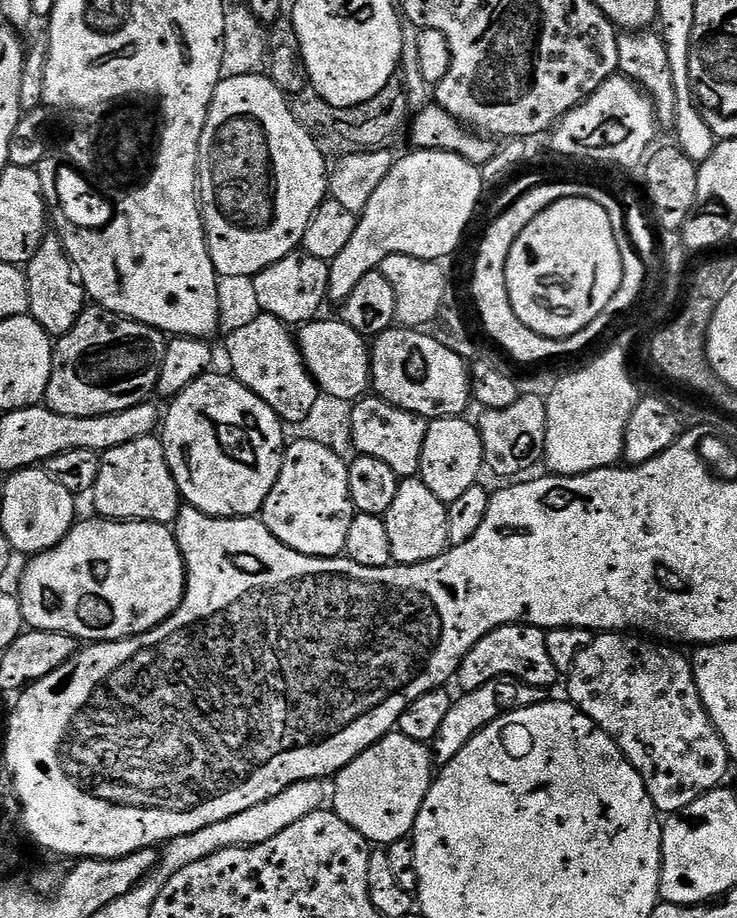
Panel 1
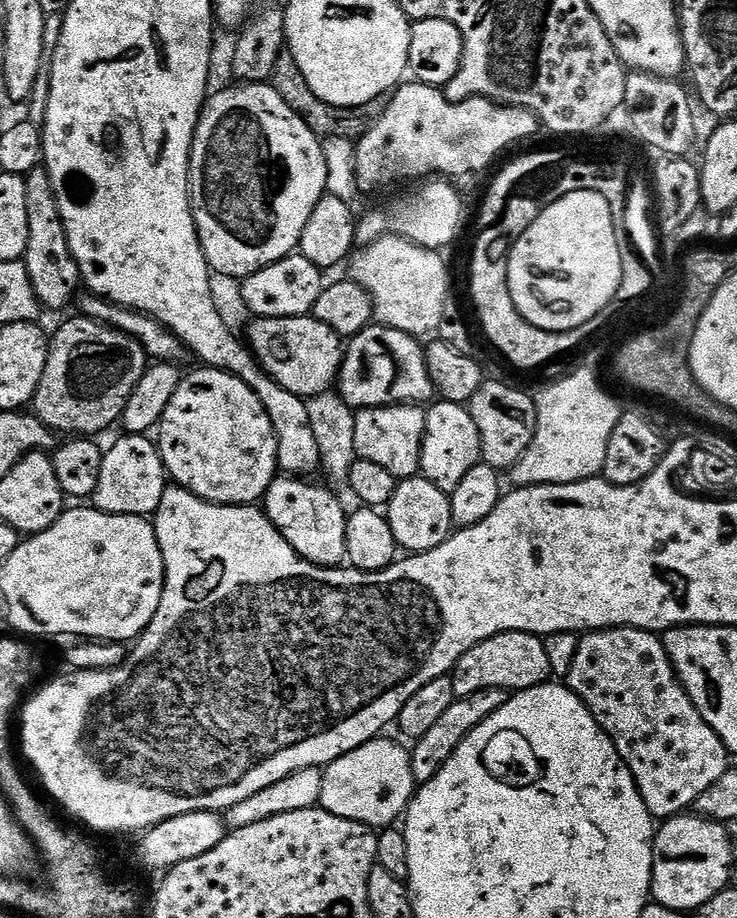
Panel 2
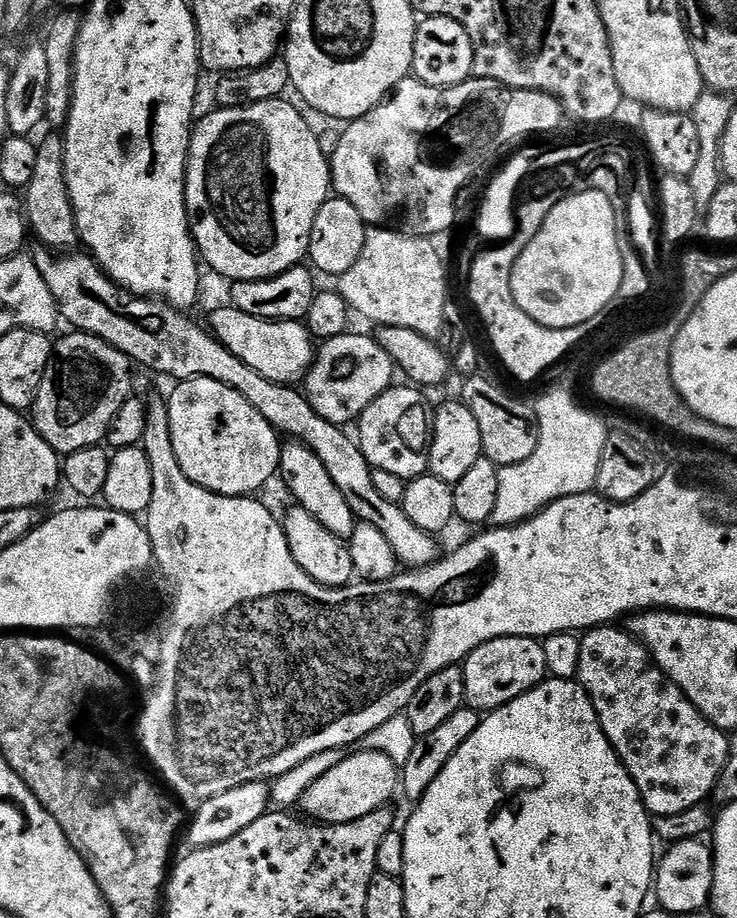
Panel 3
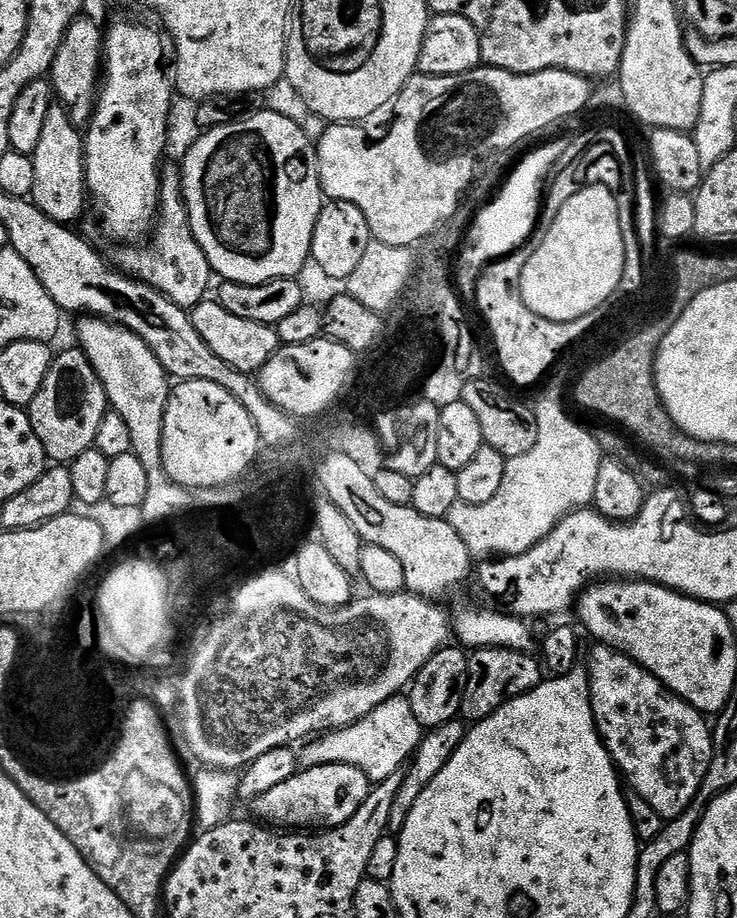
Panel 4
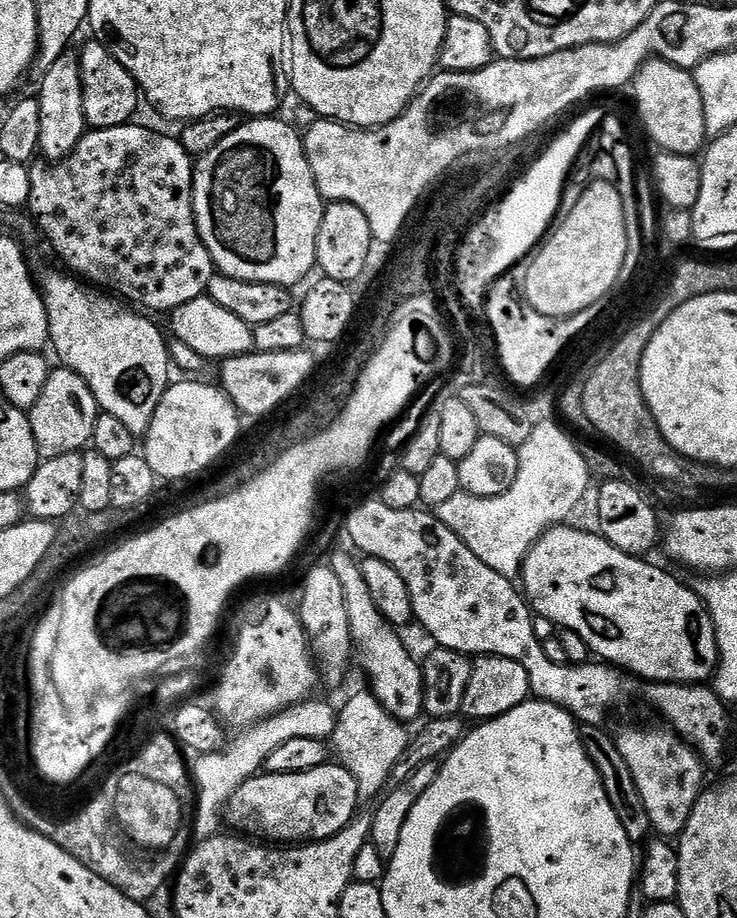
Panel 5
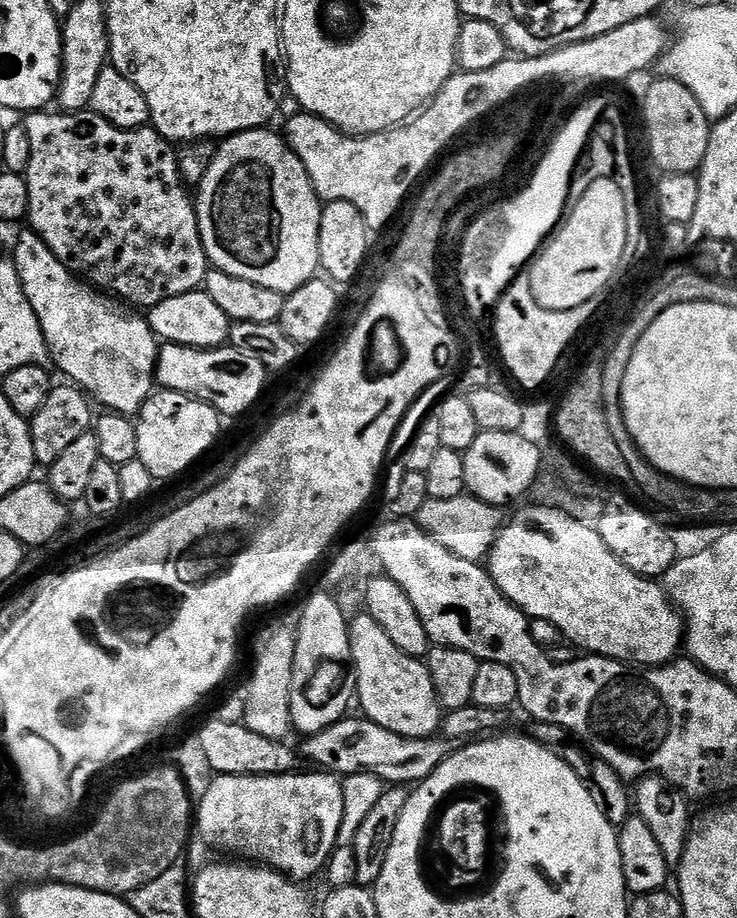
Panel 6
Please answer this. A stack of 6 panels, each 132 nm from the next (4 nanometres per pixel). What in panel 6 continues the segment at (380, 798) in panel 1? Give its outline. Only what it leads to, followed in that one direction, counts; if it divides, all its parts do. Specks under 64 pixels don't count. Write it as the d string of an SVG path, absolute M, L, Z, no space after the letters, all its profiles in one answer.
M300 770L282 776L226 776L213 775L206 796L198 802L194 812L195 827L200 827L199 839L205 840L217 853L229 852L229 857L273 868L296 882L305 882L323 869L332 851L338 847L336 839L342 826L342 783L323 770Z

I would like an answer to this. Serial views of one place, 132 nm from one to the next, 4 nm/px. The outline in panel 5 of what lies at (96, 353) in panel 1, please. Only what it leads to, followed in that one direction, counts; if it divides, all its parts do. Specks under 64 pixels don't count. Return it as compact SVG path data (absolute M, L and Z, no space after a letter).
M63 366L53 367L46 378L42 395L27 413L34 434L34 446L41 461L62 458L62 454L87 449L92 442L94 422L100 414L100 403L96 401L92 388L86 386L81 376Z

